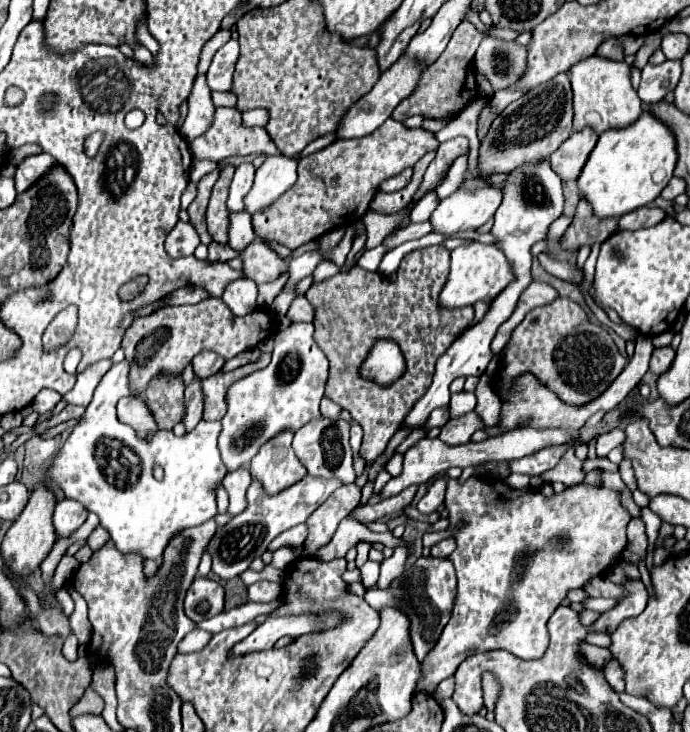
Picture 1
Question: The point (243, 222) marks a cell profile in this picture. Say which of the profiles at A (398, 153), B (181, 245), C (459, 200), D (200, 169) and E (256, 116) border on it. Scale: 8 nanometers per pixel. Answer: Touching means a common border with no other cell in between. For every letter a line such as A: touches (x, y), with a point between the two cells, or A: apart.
A: touches (253, 227)
B: apart
C: apart
D: apart
E: apart

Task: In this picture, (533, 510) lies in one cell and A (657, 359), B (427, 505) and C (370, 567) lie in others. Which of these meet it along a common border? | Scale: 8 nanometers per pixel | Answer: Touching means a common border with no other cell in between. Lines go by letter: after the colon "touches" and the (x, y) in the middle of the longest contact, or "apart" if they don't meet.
A: apart
B: touches (445, 489)
C: apart

